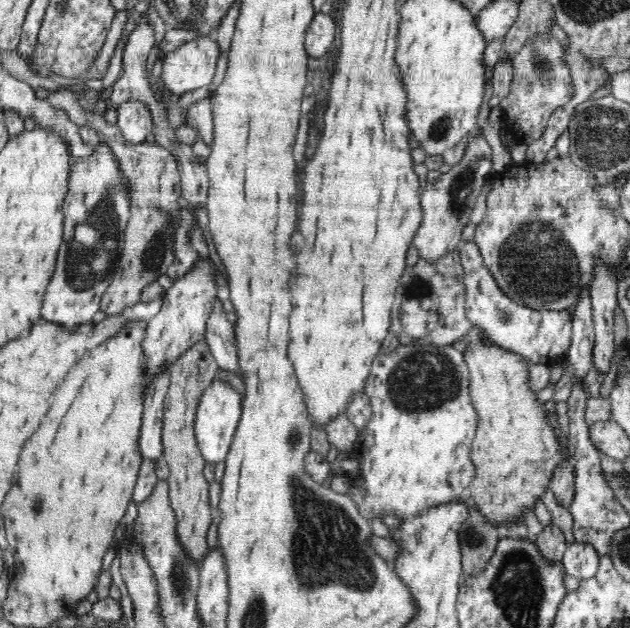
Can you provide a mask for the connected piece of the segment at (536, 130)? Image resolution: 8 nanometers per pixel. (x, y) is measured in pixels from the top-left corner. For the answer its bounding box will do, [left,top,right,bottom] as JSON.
[499,35,574,145]

